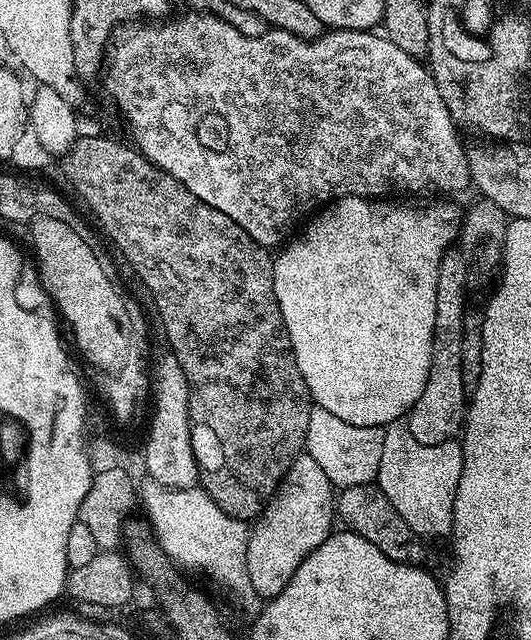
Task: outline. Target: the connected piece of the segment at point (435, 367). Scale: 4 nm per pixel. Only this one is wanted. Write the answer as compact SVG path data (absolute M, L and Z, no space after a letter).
M457 246L443 254L437 271L435 286L435 330L433 331L433 353L431 370L427 374L427 386L419 394L419 402L407 413L411 434L427 446L454 439L462 431L467 411L467 389L463 382L463 330L465 329L465 283L471 280L466 257Z

